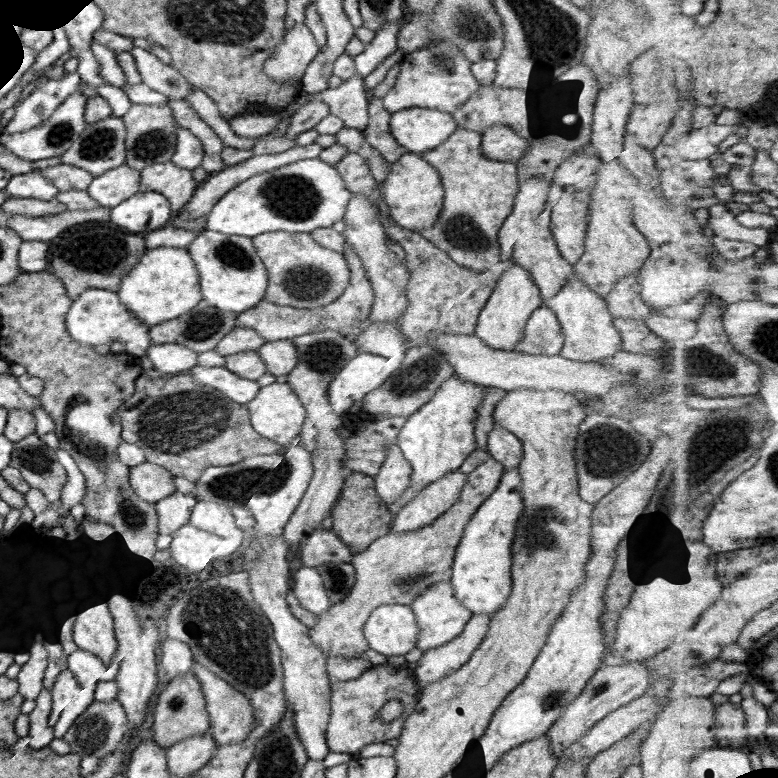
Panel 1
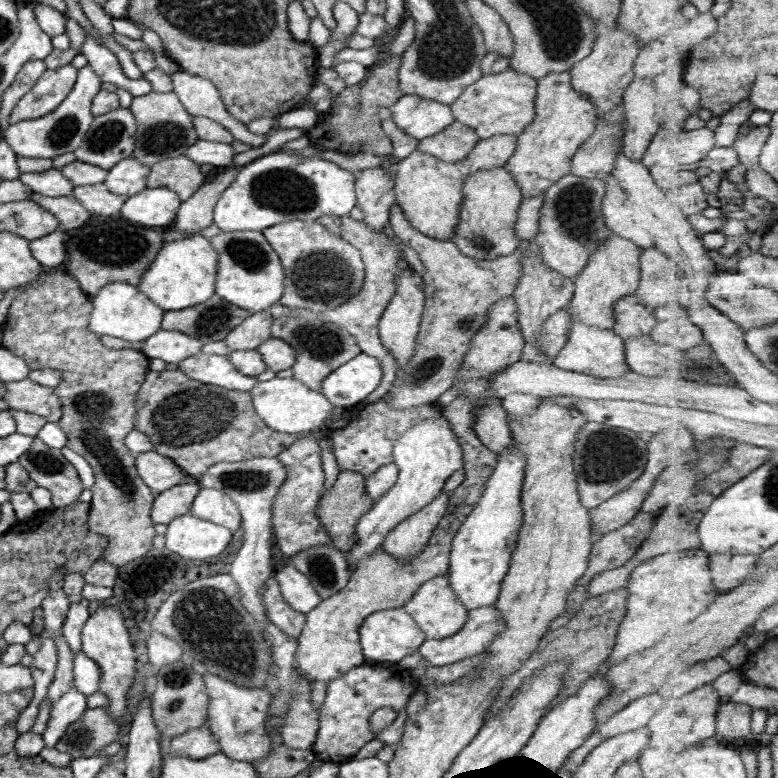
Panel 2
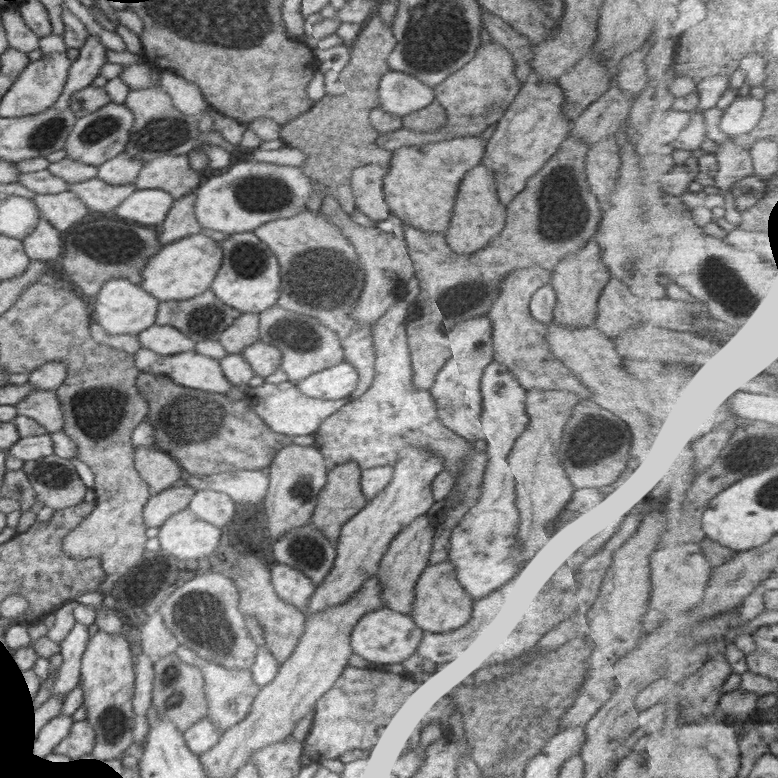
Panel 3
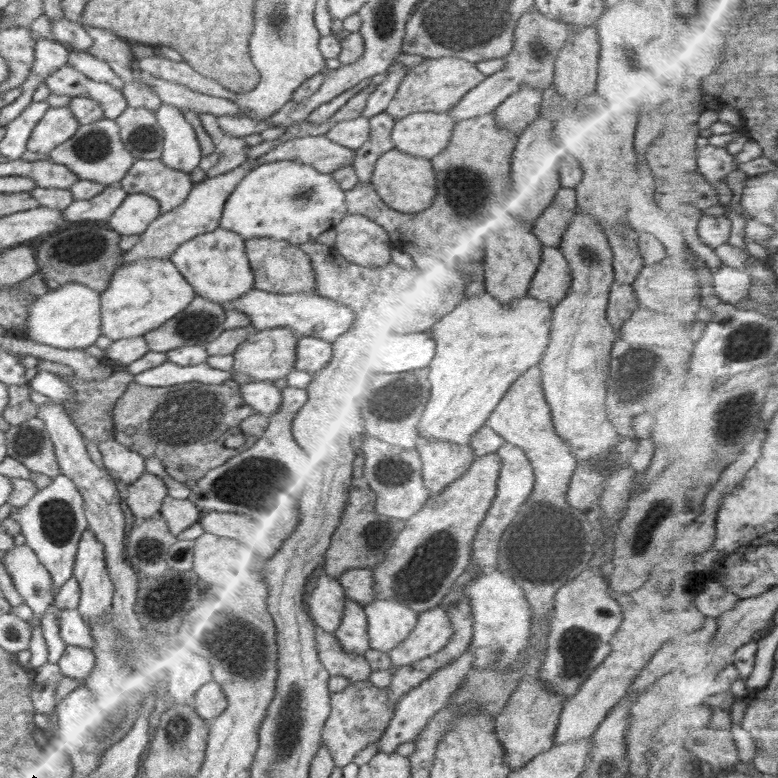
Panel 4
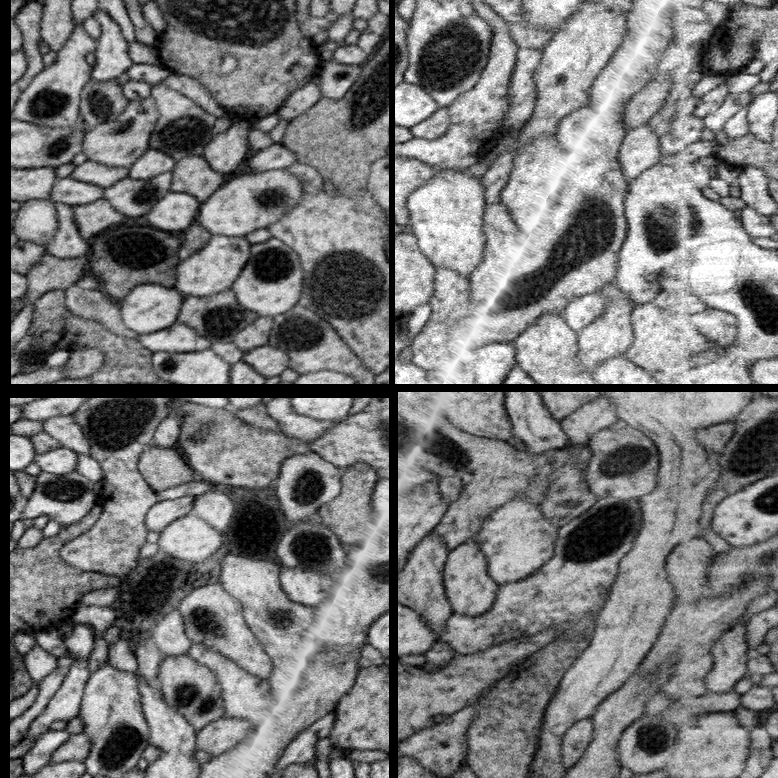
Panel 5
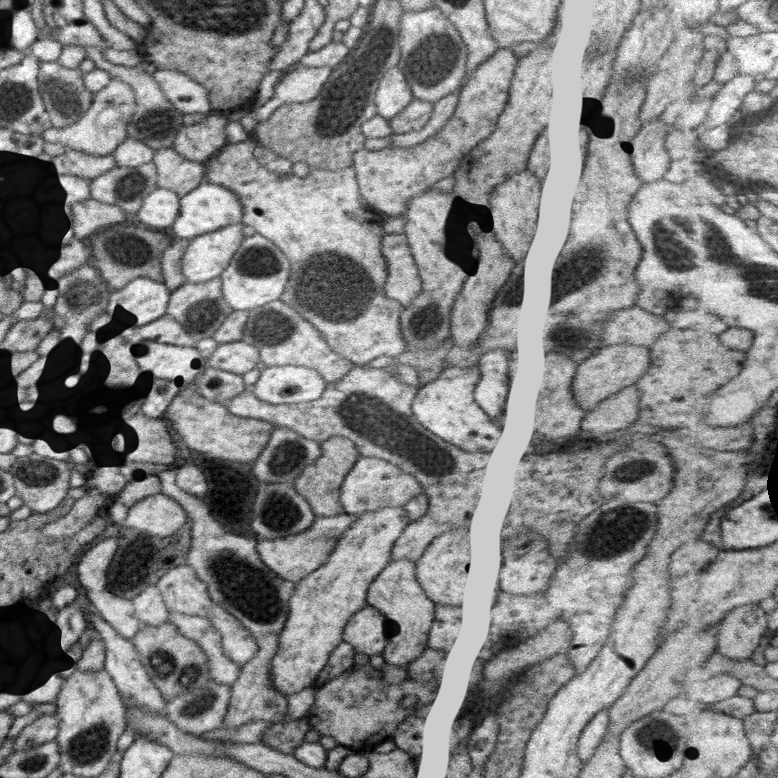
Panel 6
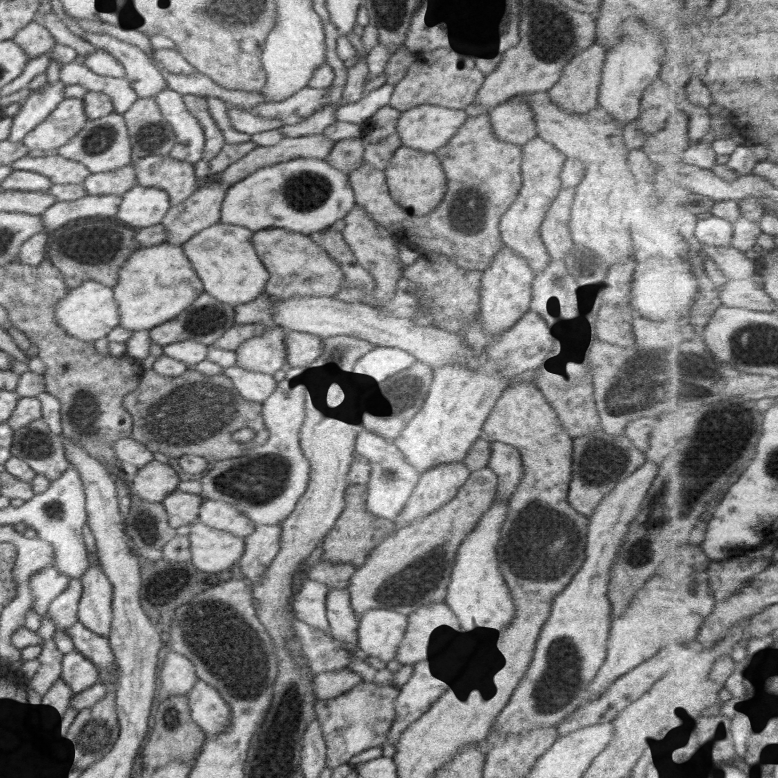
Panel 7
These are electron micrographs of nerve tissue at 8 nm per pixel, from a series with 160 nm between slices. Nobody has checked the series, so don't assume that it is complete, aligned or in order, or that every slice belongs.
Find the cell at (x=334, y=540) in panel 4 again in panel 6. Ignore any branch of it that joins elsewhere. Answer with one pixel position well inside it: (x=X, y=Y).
(x=320, y=484)

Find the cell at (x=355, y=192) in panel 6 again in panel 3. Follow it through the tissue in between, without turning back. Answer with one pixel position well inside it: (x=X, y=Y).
(x=322, y=277)

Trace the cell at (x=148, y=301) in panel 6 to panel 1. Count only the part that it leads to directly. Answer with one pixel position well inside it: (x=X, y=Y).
(x=97, y=318)

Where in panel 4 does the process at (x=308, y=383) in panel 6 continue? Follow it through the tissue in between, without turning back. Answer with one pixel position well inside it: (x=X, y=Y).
(x=408, y=353)

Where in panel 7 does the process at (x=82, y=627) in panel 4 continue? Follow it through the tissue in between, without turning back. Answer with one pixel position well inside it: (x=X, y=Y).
(x=97, y=649)

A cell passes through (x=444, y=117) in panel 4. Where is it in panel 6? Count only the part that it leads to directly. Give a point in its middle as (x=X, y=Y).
(x=393, y=95)

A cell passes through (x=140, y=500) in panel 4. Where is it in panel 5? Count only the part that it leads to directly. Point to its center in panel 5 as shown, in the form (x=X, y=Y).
(x=163, y=468)

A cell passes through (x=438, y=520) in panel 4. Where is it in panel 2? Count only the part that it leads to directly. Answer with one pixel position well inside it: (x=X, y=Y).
(x=329, y=645)

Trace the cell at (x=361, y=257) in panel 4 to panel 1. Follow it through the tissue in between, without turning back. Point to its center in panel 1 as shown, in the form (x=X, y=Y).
(x=389, y=277)

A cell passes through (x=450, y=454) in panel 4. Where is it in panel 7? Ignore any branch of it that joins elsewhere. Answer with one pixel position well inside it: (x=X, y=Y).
(x=437, y=487)

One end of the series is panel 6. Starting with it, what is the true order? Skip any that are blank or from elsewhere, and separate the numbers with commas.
6, 5, 3, 2, 1, 7, 4

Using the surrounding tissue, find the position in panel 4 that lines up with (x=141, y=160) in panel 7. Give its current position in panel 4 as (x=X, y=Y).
(x=137, y=165)

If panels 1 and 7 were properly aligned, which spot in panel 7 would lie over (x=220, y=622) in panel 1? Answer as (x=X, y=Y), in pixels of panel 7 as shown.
(x=214, y=628)

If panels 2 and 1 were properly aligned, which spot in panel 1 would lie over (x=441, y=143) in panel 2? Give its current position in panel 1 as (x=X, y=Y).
(x=435, y=149)

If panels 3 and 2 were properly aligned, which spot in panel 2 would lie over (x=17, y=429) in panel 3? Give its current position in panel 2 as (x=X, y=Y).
(x=22, y=426)

